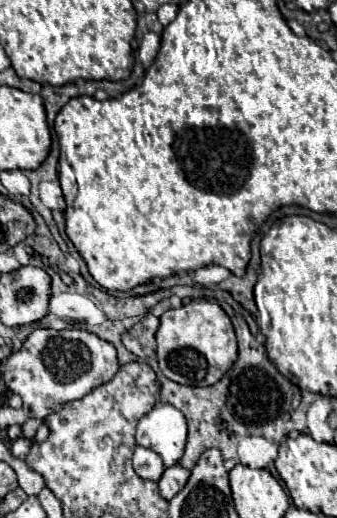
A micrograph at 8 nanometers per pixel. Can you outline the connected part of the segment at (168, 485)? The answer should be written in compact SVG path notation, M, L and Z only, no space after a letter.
M179 463L173 465L173 467L167 467L165 473L159 479L159 493L161 493L161 497L167 499L167 501L173 499L173 495L177 495L185 487L187 479L189 479L189 471L185 471Z

